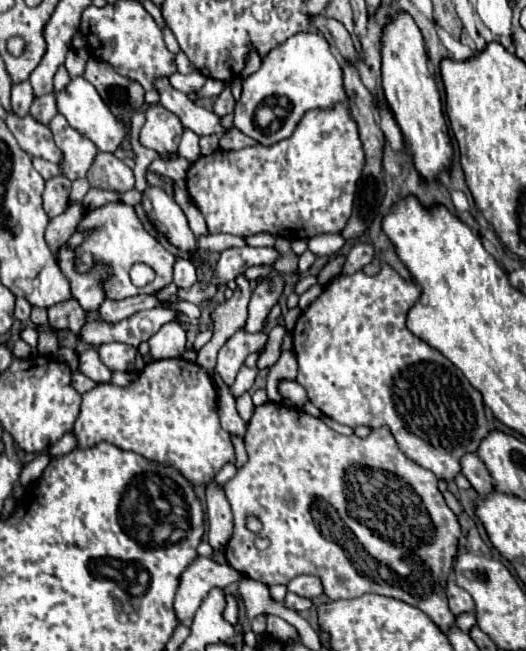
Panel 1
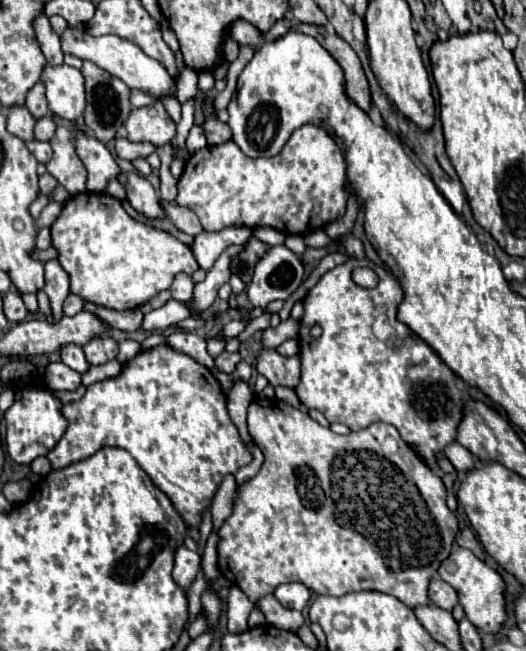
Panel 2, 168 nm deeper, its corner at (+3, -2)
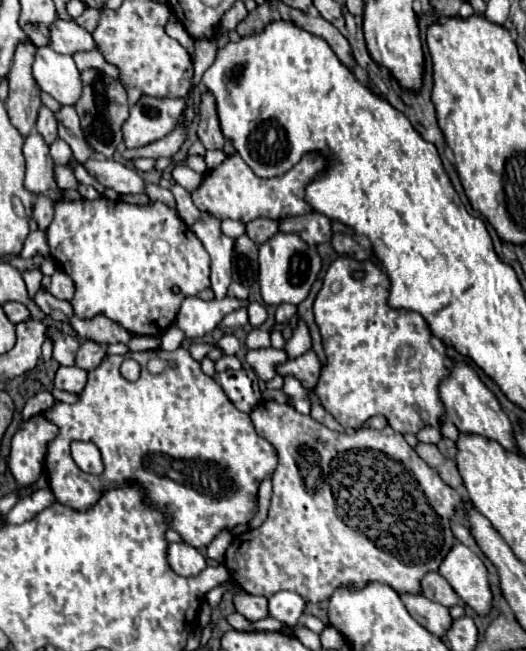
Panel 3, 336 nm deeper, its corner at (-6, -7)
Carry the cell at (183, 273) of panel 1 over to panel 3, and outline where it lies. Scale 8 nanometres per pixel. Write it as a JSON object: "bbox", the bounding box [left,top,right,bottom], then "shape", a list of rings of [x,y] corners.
{"bbox":[176,297,248,339],"shape":[[[186,297],[176,317],[176,325],[186,333],[186,337],[198,339],[214,331],[214,327],[222,321],[224,315],[242,307],[248,307],[246,299],[224,297],[220,301],[202,301],[198,297]]]}

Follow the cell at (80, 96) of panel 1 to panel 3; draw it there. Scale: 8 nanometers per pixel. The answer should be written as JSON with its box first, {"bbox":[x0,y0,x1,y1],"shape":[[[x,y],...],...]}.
{"bbox":[32,47,80,105],"shape":[[[38,47],[32,63],[38,87],[62,105],[74,105],[80,97],[80,71],[72,55],[62,55],[50,47]]]}

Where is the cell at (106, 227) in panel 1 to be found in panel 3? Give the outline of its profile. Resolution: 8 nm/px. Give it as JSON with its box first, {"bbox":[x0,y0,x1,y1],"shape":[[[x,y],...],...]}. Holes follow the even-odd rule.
{"bbox":[46,197,210,337],"shape":[[[106,197],[96,201],[60,199],[54,203],[54,219],[46,229],[46,235],[56,267],[74,281],[76,293],[70,303],[74,315],[80,319],[106,315],[130,333],[160,337],[176,321],[180,303],[186,297],[210,287],[208,251],[204,251],[200,239],[196,239],[188,225],[178,217],[176,209],[170,209],[160,201],[148,205],[128,205],[124,201],[110,201]],[[174,285],[180,287],[178,295],[172,293]]]}

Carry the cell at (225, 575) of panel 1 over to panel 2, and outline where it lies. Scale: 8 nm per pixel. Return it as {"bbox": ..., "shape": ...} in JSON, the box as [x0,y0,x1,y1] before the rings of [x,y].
{"bbox":[173,546,199,592],"shape":[[[185,546],[177,548],[175,552],[175,568],[173,568],[173,580],[179,584],[179,588],[183,588],[183,592],[189,592],[191,584],[197,578],[197,570],[199,570],[199,556],[197,552],[187,550]]]}

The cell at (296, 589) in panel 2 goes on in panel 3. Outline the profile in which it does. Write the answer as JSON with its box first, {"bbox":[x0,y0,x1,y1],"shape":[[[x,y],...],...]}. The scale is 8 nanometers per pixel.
{"bbox":[268,591,304,627],"shape":[[[278,591],[268,599],[268,615],[294,627],[304,613],[304,599],[292,591]]]}

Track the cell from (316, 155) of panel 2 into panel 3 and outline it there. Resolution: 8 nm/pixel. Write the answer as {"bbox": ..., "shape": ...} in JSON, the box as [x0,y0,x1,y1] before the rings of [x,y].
{"bbox":[192,155,320,223],"shape":[[[232,155],[204,177],[202,185],[192,193],[192,199],[202,211],[212,211],[212,215],[220,219],[234,219],[242,223],[258,217],[282,219],[288,215],[304,215],[312,211],[312,207],[304,203],[304,183],[308,183],[308,179],[316,175],[316,171],[320,171],[320,159],[302,159],[296,167],[292,167],[292,171],[282,177],[260,179],[240,159],[240,155]]]}

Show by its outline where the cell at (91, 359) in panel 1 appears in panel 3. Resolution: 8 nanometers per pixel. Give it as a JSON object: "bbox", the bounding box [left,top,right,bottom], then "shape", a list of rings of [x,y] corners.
{"bbox":[46,327,78,365],"shape":[[[46,327],[46,337],[52,339],[52,343],[54,343],[52,357],[60,365],[74,365],[74,353],[76,353],[76,347],[78,347],[76,337],[66,335],[56,327]]]}

